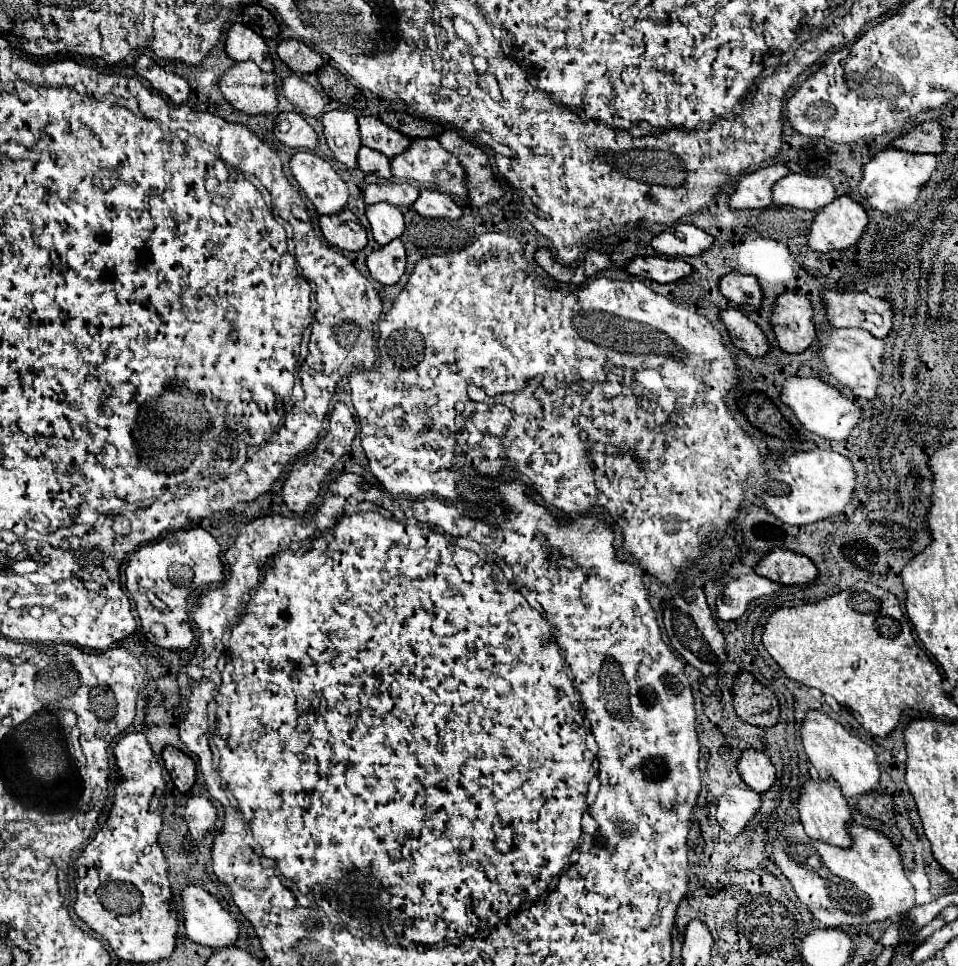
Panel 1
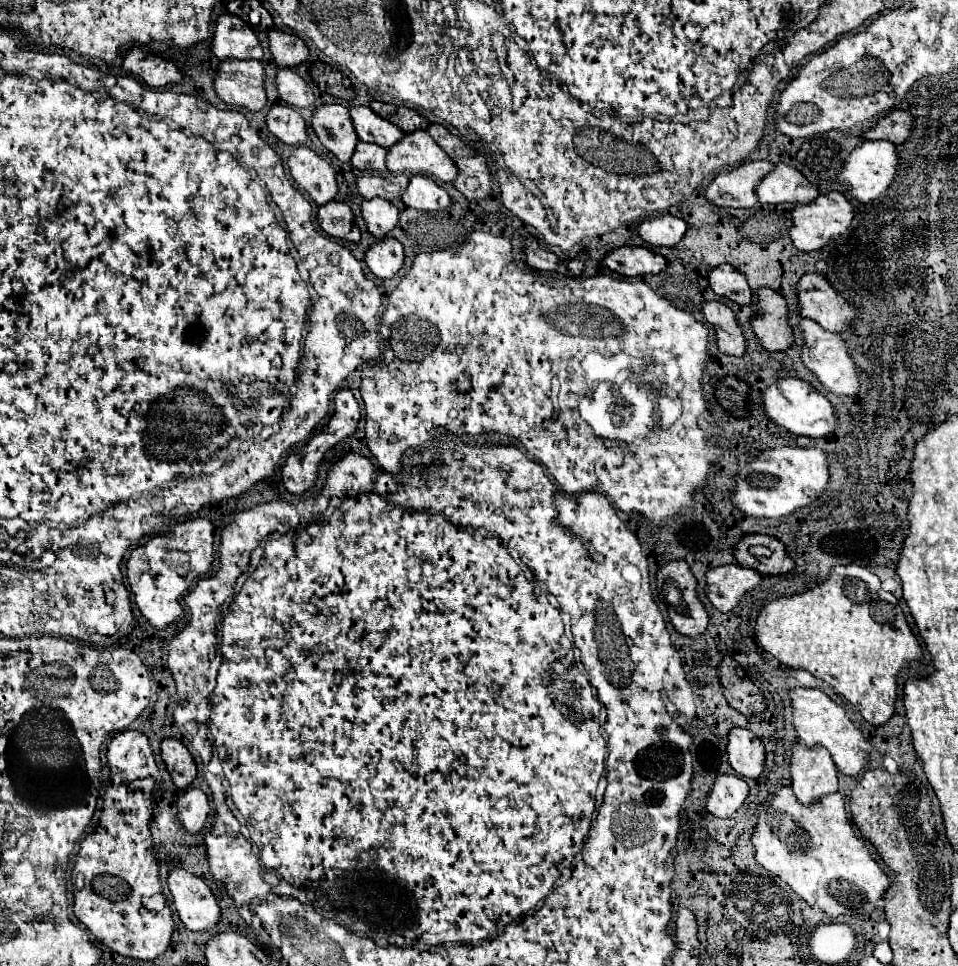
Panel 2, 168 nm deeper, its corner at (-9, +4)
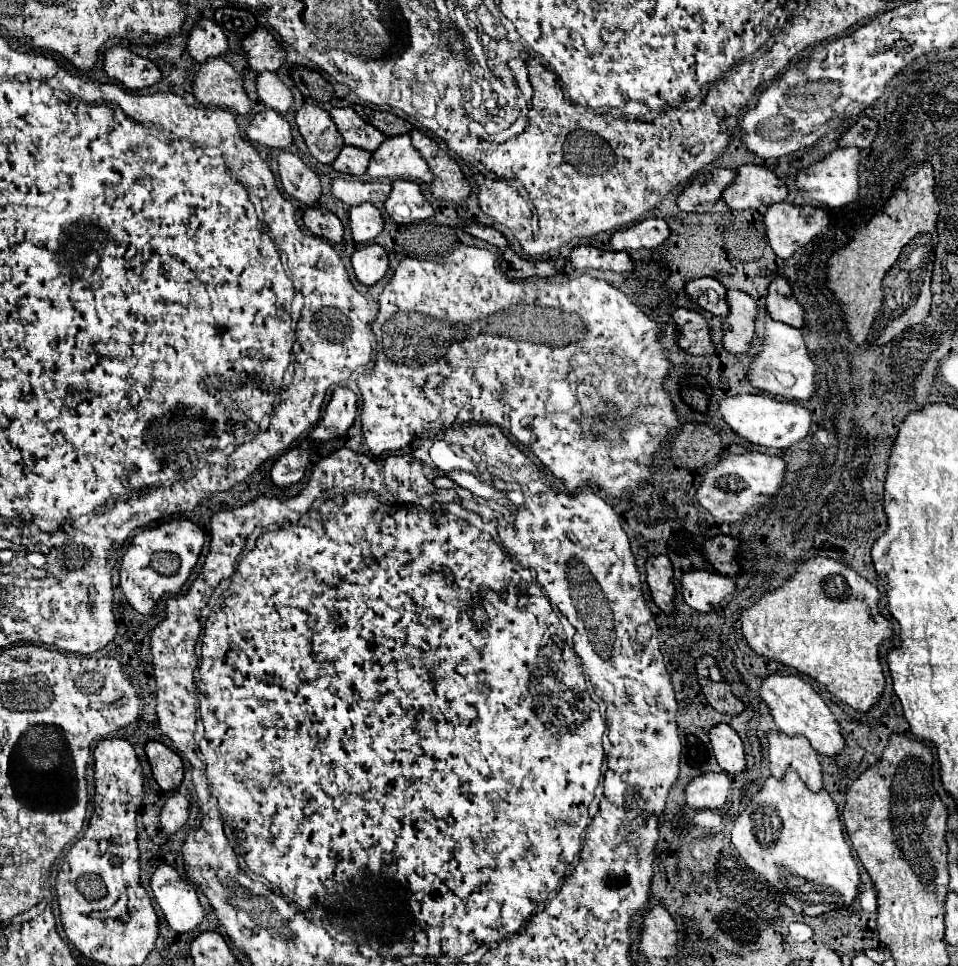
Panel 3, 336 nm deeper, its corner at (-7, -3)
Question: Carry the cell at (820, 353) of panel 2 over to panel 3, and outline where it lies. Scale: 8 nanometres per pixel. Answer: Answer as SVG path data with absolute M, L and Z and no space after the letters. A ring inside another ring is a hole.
M767 321L763 351L761 351L761 357L757 357L749 367L749 381L755 387L773 393L775 397L797 399L797 401L815 397L817 395L817 365L809 357L803 331L791 325L783 325L779 321Z

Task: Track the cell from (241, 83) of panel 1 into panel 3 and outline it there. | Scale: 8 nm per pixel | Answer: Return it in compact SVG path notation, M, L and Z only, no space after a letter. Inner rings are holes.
M207 59L195 77L193 93L203 105L251 115L255 103L247 97L243 79L243 73L235 71L225 59Z

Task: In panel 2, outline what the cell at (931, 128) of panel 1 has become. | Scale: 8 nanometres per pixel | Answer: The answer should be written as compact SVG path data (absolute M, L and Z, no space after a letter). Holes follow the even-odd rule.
M891 110L883 118L879 118L877 126L865 130L861 136L869 140L887 140L893 144L901 144L909 138L913 128L913 118L909 112L903 110Z

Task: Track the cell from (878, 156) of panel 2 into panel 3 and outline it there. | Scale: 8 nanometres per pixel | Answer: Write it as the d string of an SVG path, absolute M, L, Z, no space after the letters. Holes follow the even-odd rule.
M857 147L835 149L823 161L817 161L811 167L797 173L797 189L803 193L805 201L819 201L823 205L849 205L859 199L861 191L859 161L861 161L861 149Z

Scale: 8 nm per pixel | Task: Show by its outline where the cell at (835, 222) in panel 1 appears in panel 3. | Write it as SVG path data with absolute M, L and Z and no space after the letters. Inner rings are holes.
M775 203L765 213L767 237L781 259L789 259L799 247L811 243L831 223L823 207Z

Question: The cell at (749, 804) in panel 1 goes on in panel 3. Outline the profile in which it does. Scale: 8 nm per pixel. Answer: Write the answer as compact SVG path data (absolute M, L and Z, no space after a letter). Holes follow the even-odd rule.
M707 773L691 781L685 789L685 799L689 807L701 809L721 809L731 795L731 781L727 773Z

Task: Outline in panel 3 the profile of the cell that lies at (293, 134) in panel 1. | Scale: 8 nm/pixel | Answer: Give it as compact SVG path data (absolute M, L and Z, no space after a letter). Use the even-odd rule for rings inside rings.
M265 109L263 113L257 113L253 117L247 129L247 137L249 141L265 145L265 147L287 149L293 145L291 125L273 109Z

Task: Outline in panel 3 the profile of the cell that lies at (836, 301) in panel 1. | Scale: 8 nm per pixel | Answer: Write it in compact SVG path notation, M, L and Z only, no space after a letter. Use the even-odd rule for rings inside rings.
M775 279L771 283L769 297L767 297L767 311L775 321L787 323L795 329L807 327L803 305L795 299L793 289L785 279Z

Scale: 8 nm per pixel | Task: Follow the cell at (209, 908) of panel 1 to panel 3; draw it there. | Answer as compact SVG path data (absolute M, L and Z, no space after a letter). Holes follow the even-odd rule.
M161 865L153 877L151 877L151 889L153 889L153 897L157 899L157 905L161 907L167 923L171 929L175 929L177 933L189 933L193 931L205 917L205 911L199 903L197 897L197 887L189 881L185 881L173 867L169 865Z

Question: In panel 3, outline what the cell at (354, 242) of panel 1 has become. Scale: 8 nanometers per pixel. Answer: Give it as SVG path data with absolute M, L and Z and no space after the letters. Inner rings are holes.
M309 207L303 215L303 221L313 235L327 239L331 243L343 241L343 225L335 213L327 209L319 209L319 207Z

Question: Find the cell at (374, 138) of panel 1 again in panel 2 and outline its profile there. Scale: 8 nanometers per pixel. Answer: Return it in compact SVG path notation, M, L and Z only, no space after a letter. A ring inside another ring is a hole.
M351 106L349 116L353 120L353 128L361 142L375 142L383 148L389 148L395 142L399 142L403 136L403 132L397 130L397 126L393 126L389 120L373 114L373 110L369 110L369 106Z

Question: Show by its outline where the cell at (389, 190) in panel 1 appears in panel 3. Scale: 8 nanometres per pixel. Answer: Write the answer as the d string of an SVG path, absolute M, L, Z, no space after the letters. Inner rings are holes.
M339 177L333 179L331 193L351 207L369 201L381 209L383 201L387 199L387 193L391 193L391 181L357 181Z

